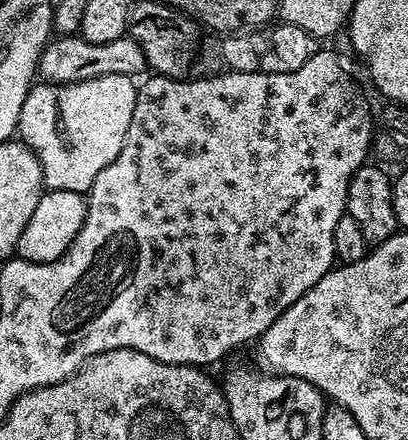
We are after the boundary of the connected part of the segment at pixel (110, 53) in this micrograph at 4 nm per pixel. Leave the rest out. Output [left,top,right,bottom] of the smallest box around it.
[38,34,147,84]

